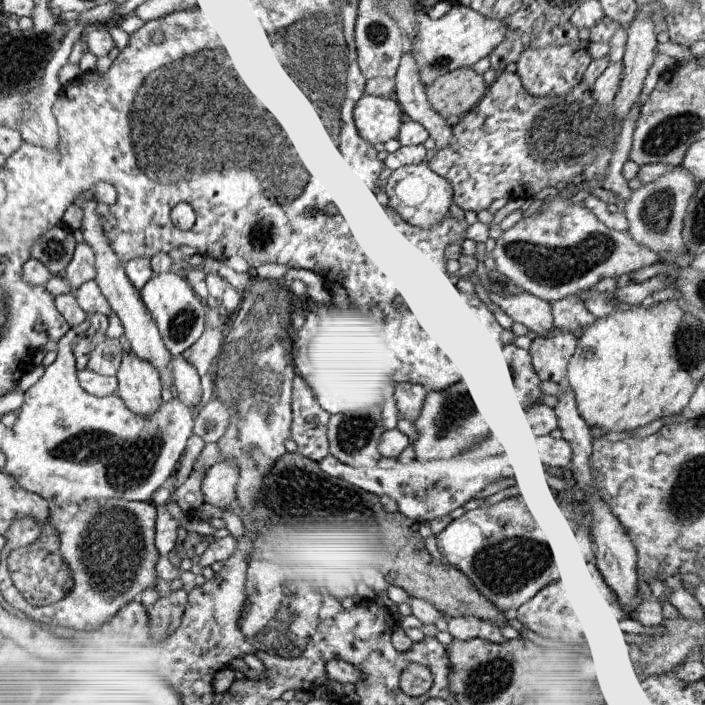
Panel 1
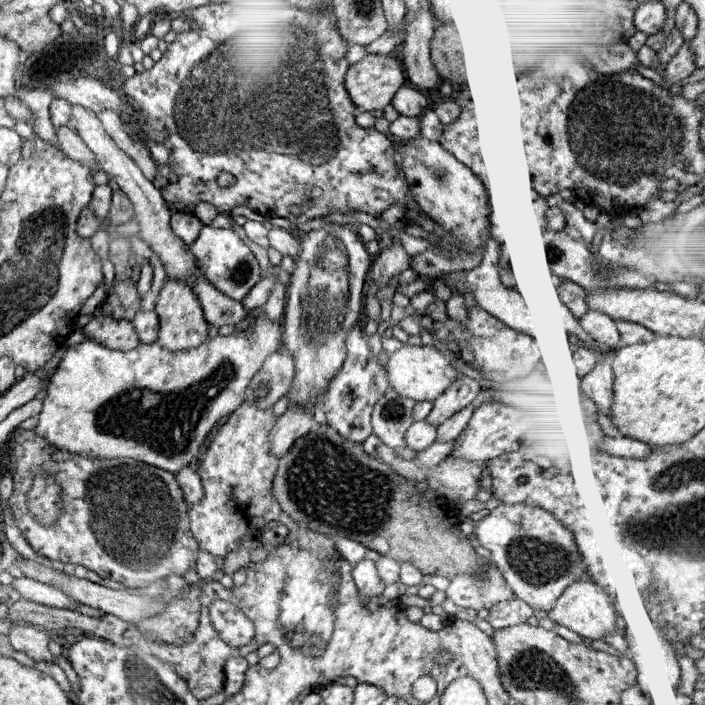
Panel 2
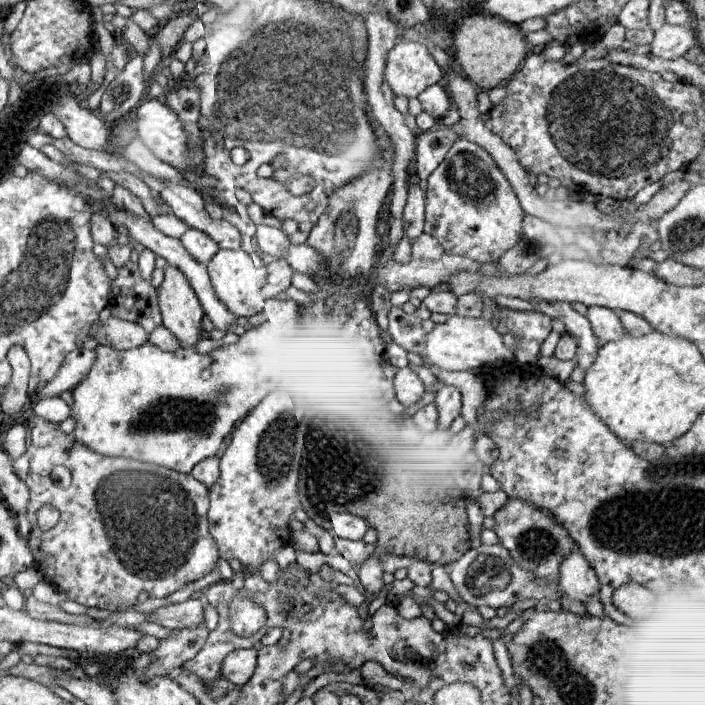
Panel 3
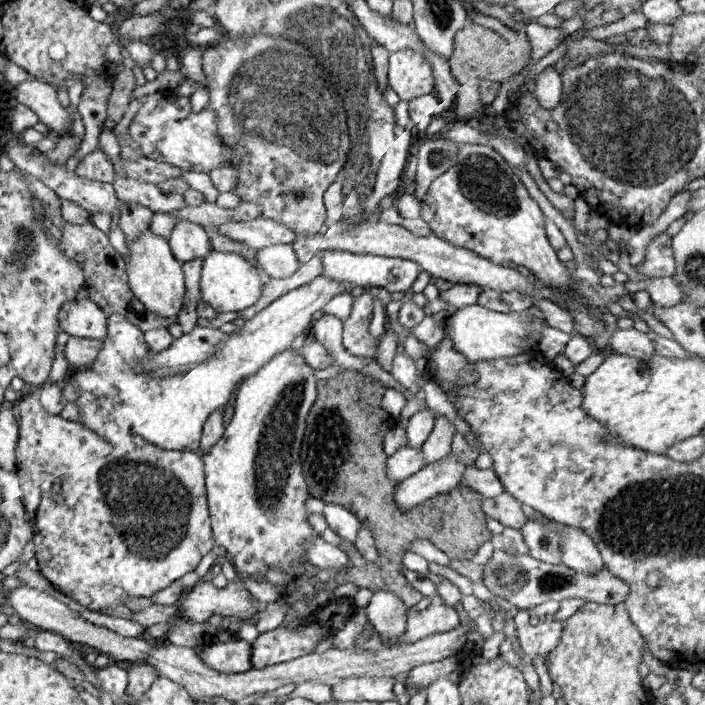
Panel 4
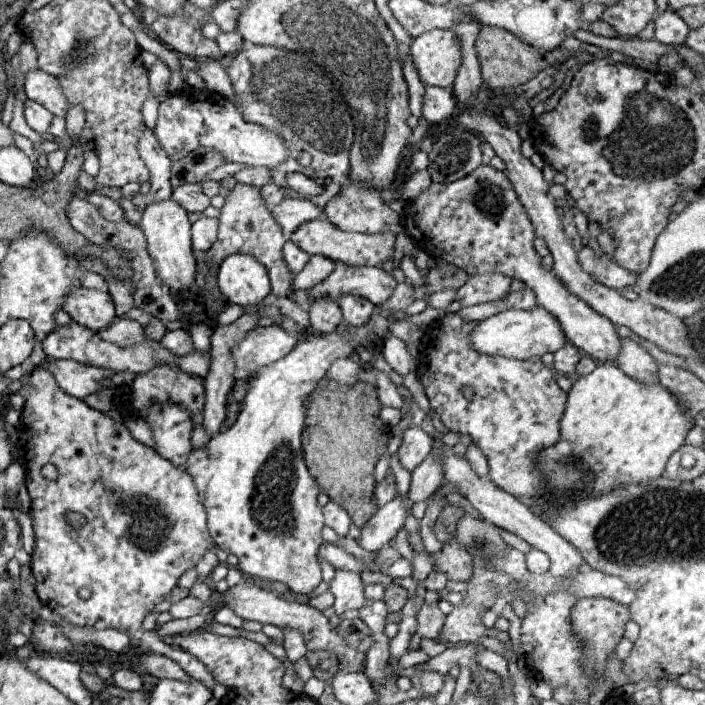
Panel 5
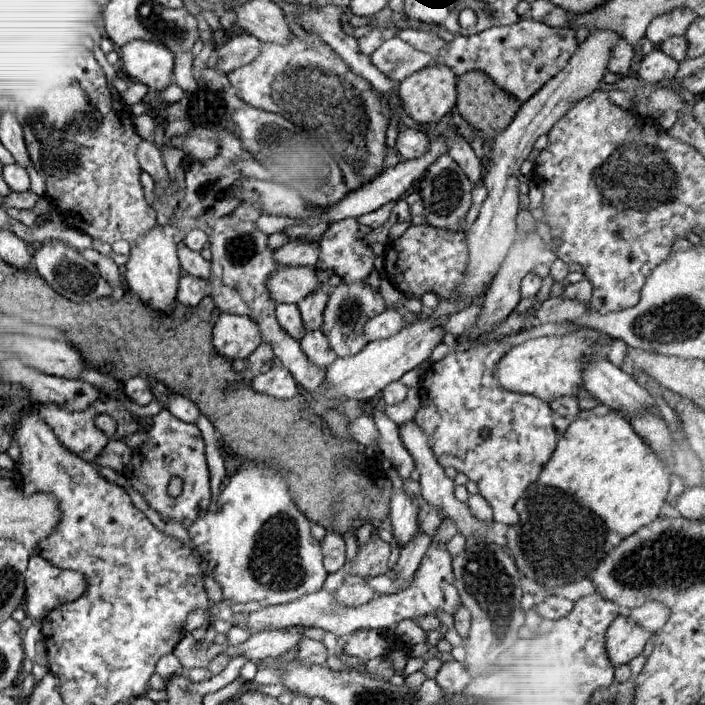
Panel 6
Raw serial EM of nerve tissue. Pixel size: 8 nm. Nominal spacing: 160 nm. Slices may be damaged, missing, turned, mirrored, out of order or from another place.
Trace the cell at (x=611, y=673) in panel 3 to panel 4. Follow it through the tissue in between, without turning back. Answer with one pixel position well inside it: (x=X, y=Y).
(x=596, y=664)

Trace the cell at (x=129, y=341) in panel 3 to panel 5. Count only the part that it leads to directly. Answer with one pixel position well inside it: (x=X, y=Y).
(x=94, y=309)

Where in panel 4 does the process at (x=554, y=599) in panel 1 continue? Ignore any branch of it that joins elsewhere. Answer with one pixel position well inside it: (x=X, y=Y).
(x=578, y=552)

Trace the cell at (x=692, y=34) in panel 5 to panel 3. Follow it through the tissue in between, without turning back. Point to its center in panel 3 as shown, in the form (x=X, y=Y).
(x=671, y=42)

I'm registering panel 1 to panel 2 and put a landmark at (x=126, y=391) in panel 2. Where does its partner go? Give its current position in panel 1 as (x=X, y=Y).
(x=98, y=424)

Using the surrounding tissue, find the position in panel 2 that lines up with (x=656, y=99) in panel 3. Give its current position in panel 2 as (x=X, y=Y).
(x=680, y=112)

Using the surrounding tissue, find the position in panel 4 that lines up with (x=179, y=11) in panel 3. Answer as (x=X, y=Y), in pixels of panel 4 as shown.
(x=165, y=4)

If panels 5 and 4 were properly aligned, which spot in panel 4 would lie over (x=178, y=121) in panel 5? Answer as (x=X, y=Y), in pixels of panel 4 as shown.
(x=165, y=123)

